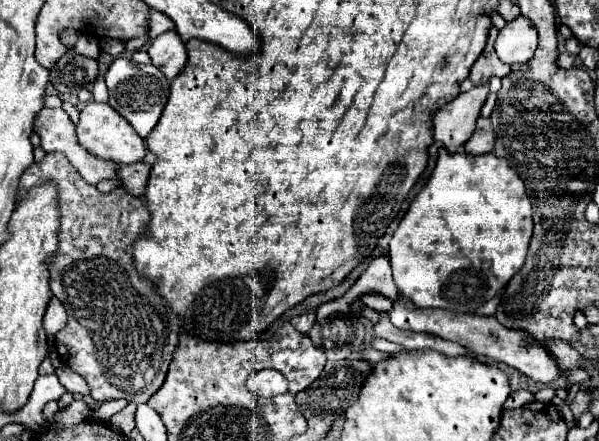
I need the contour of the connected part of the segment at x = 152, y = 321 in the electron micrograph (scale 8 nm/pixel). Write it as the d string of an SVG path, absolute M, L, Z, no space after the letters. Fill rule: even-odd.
M47 153L41 163L33 163L25 169L17 189L17 203L21 203L33 187L41 183L57 185L57 199L61 211L59 227L59 249L47 261L51 273L51 291L67 309L67 325L55 335L55 347L59 357L79 373L91 391L91 397L99 403L111 399L127 399L129 403L147 403L155 395L165 377L179 341L181 321L151 285L135 273L131 259L131 243L143 233L149 223L149 211L139 197L131 197L123 187L115 187L111 193L99 193L95 185L83 181L75 167L61 153Z

